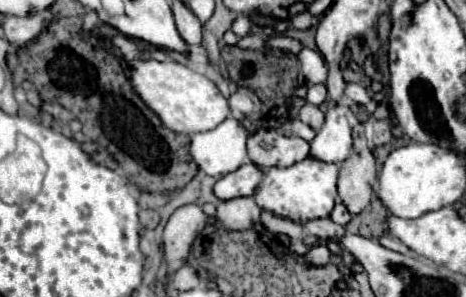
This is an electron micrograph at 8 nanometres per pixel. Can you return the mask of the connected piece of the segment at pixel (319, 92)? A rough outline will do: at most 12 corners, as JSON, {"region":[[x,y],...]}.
{"region":[[311,85],[307,103],[323,105],[327,99],[325,85]]}

